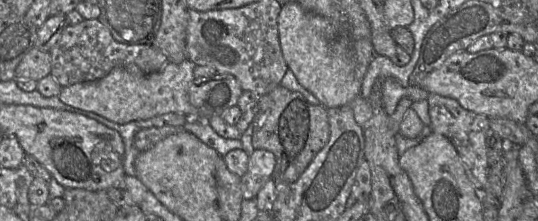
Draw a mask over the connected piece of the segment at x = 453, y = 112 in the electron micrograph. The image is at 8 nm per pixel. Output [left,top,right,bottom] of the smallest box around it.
[427,93,489,191]

